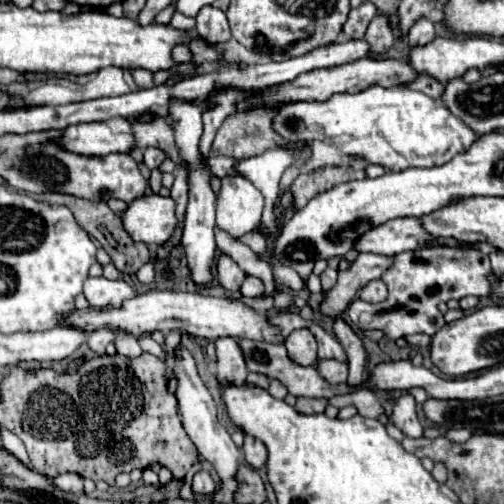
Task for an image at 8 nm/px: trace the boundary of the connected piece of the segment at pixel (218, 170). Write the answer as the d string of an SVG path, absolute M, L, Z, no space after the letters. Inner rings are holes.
M211 156L211 172L219 178L225 178L233 168L233 164L235 160L229 160L227 156Z

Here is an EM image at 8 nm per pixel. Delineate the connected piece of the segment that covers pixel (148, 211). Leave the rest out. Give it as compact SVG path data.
M149 194L129 204L123 212L123 220L133 240L149 246L163 246L173 238L179 226L177 202L171 196Z

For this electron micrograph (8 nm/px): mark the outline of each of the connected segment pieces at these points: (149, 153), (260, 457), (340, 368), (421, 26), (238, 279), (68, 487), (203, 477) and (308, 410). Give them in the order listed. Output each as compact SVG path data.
M147 148L145 154L143 154L143 158L145 158L145 166L149 170L153 170L153 168L157 168L165 160L165 152L159 150L159 148Z
M245 436L245 444L243 444L243 452L245 452L245 460L249 466L253 468L263 468L267 462L267 448L261 440L253 438L253 436Z
M321 360L317 364L317 372L323 380L327 380L333 386L345 384L345 380L347 380L347 364L343 364L339 360Z
M421 18L415 26L411 26L411 30L407 34L407 40L411 46L425 46L433 38L435 38L435 28L433 28L433 22L427 18Z
M225 254L219 258L217 272L219 272L217 278L219 278L221 286L227 288L227 290L239 290L241 282L245 280L245 272L229 256L225 256Z
M61 474L53 478L53 484L65 488L65 492L83 492L83 478L79 474Z
M199 470L195 476L193 476L193 492L199 494L199 496L211 496L215 492L215 484L213 484L213 478L209 472L205 470Z
M297 398L297 404L293 406L299 414L319 414L327 406L325 398Z

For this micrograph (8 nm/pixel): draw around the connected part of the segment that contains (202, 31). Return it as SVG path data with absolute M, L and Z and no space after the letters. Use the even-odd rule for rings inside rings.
M203 6L199 14L195 16L197 22L197 34L205 36L209 42L215 44L225 44L231 40L231 30L229 30L229 20L223 10L215 6Z

